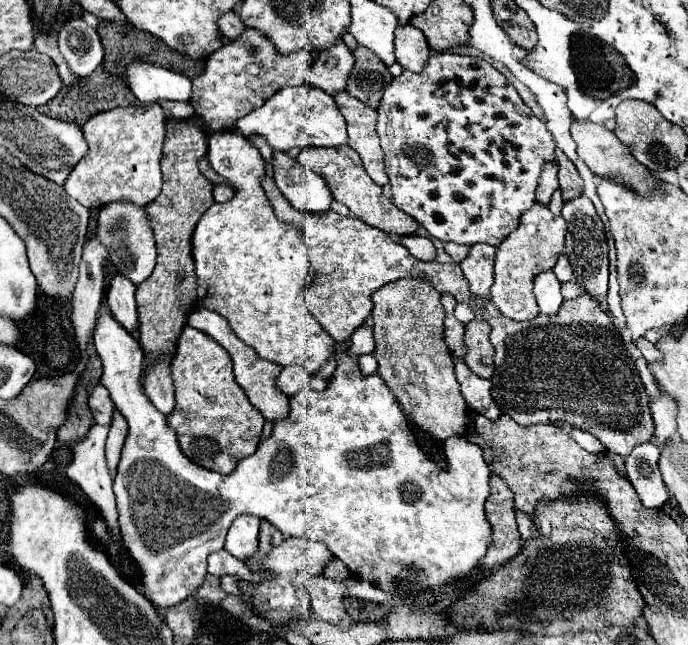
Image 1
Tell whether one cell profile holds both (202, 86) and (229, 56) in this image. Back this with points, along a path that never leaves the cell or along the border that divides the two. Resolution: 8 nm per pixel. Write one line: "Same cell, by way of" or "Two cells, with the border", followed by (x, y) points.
Same cell, by way of (210, 72), (221, 69)

